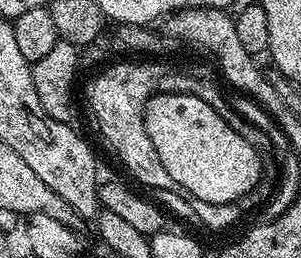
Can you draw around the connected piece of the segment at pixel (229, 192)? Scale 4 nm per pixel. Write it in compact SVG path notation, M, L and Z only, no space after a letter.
M157 92L145 107L145 125L167 174L171 174L190 196L203 198L203 202L238 201L247 196L262 177L263 163L257 157L258 149L249 144L247 138L239 138L203 98Z

